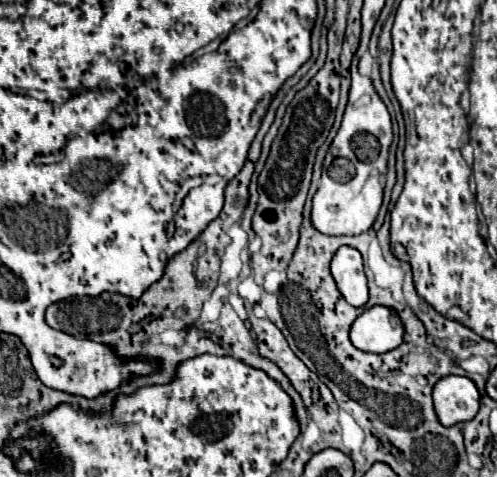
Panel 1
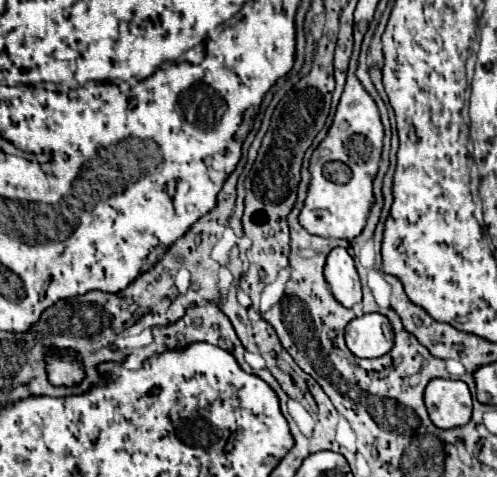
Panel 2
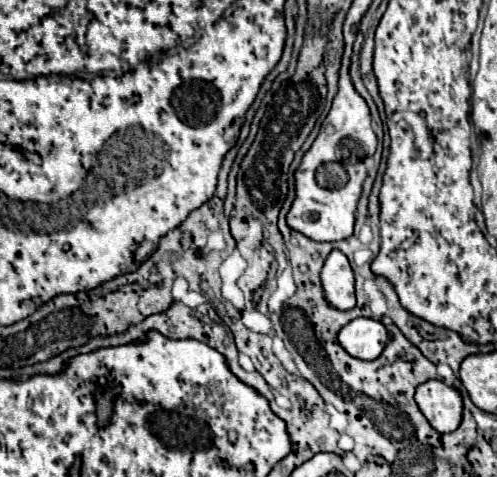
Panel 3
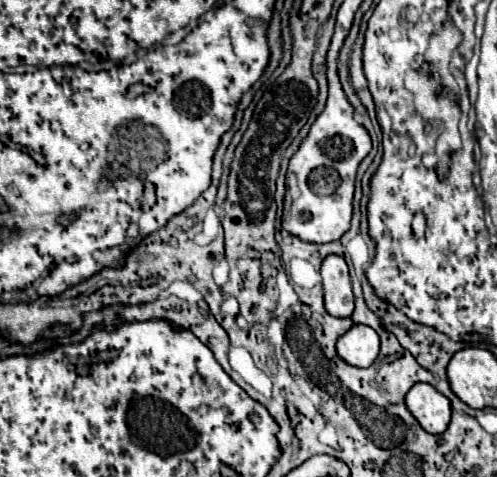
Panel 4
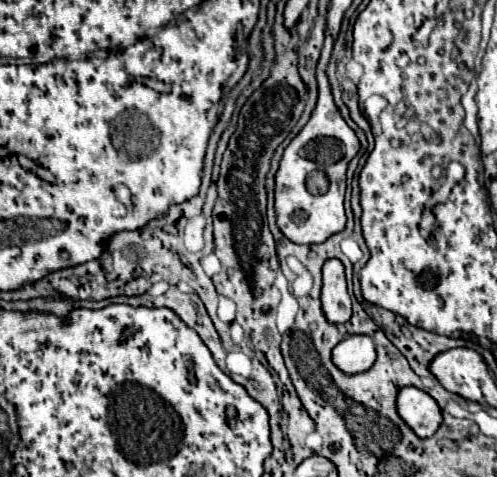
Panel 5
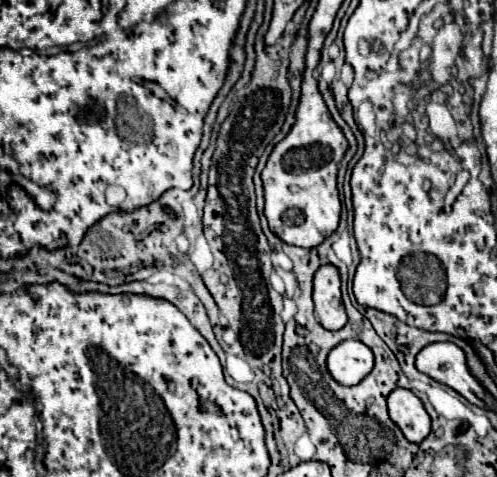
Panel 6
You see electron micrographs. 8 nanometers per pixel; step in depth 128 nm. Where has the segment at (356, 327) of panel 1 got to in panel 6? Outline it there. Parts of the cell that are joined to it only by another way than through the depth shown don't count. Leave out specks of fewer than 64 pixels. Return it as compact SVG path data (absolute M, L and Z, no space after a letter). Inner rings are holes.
M344 340L328 354L328 370L342 386L354 386L370 374L374 366L372 350L358 340Z

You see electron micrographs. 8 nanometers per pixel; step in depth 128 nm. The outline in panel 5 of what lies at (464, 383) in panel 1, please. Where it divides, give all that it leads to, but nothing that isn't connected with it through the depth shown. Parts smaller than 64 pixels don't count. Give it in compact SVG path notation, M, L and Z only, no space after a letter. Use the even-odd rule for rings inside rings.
M414 386L398 392L396 410L418 438L430 438L442 424L442 412L434 398Z

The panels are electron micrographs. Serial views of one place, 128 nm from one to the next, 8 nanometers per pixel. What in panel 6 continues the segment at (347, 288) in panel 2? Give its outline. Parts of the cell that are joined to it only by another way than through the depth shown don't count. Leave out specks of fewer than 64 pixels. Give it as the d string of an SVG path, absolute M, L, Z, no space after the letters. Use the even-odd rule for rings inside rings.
M326 264L324 268L316 270L312 298L318 322L326 330L340 330L346 324L348 316L340 296L340 276L332 264Z

